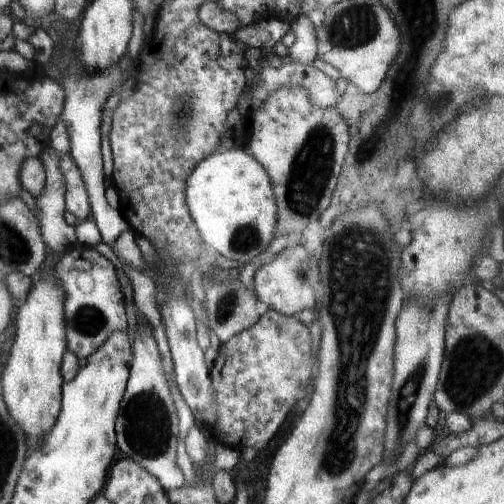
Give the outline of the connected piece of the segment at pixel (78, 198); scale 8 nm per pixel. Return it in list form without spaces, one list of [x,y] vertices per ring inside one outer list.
[[[72,157],[61,158],[61,169],[65,176],[67,193],[65,194],[65,210],[71,212],[79,221],[90,218],[91,208],[85,184],[79,168]]]

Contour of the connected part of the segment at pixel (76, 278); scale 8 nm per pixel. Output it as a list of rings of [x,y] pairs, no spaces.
[[[84,245],[70,248],[54,269],[63,289],[63,313],[66,315],[67,349],[79,359],[88,358],[106,342],[114,331],[126,332],[128,318],[124,309],[124,294],[112,263]]]

